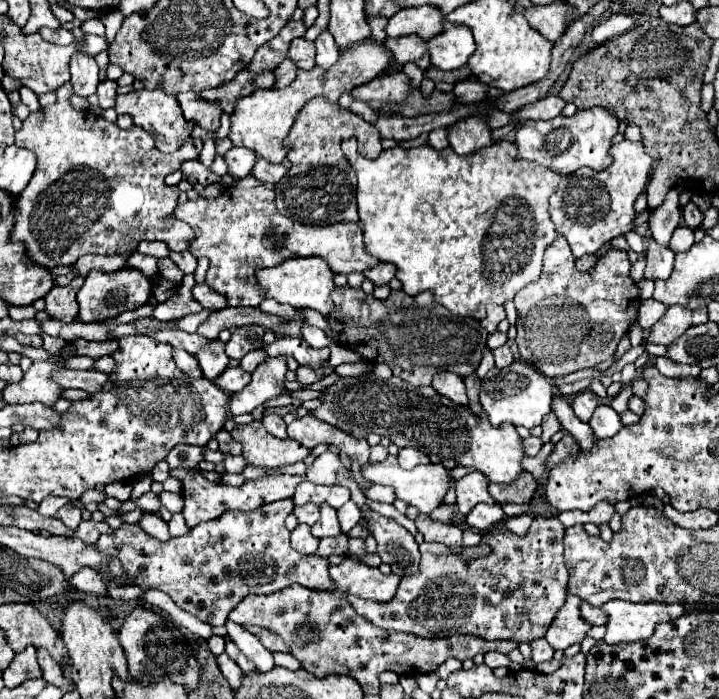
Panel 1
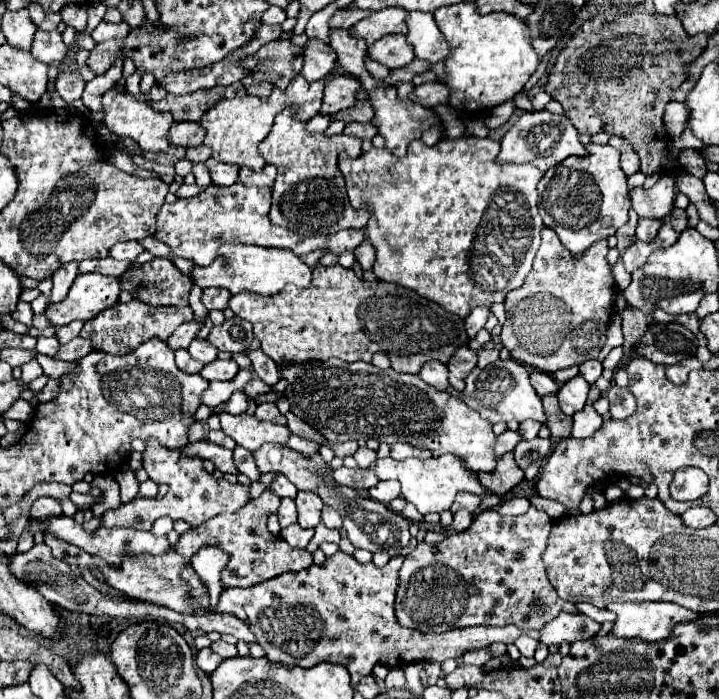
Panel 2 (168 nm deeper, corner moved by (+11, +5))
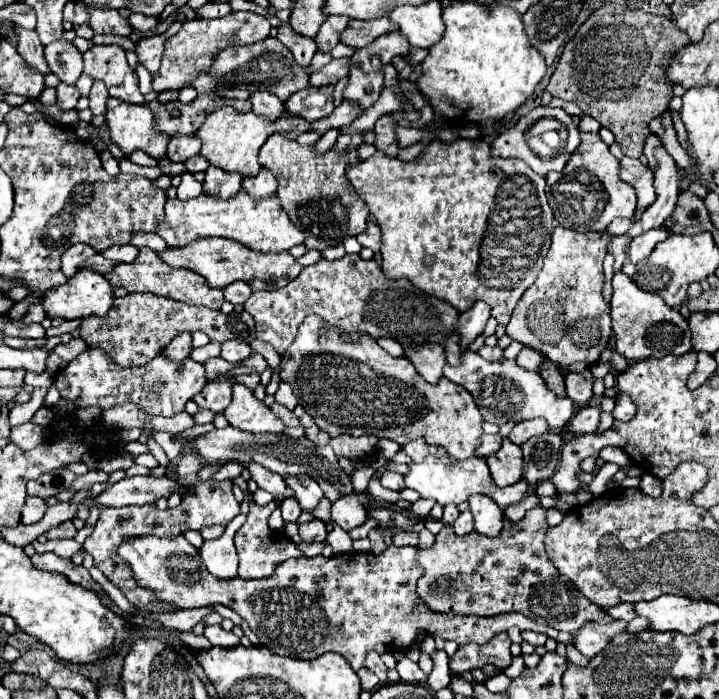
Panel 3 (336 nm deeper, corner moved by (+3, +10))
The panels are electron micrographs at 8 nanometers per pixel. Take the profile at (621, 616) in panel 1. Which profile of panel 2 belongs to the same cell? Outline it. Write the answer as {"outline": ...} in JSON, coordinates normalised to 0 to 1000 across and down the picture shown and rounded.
{"outline":[[[865,861],[846,864],[843,870],[857,878],[851,907],[901,918],[924,916],[940,890],[965,887],[971,881],[971,876],[935,861]]]}

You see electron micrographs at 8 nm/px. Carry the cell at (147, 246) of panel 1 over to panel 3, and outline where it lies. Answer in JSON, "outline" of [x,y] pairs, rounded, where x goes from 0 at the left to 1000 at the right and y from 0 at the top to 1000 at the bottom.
{"outline":[[[159,351],[156,356],[145,356],[142,362],[147,371],[156,371],[161,376],[184,376],[192,365],[192,356],[186,351]]]}

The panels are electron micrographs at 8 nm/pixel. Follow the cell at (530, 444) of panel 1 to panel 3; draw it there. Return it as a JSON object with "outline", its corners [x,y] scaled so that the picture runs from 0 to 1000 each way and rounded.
{"outline":[[[693,619],[690,622],[673,622],[662,648],[656,648],[656,651],[679,654],[682,648],[690,648],[690,642],[695,642],[695,634],[698,634],[698,622],[693,622]]]}

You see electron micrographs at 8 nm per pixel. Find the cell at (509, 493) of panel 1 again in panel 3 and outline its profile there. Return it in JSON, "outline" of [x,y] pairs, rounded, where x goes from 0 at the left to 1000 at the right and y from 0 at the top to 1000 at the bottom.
{"outline":[[[701,625],[701,637],[690,648],[679,651],[676,662],[690,694],[704,697],[723,688],[726,682],[726,645],[720,637],[707,631],[707,625]]]}

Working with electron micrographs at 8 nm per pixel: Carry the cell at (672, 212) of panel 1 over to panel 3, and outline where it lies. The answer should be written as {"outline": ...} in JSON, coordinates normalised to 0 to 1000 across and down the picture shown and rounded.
{"outline":[[[879,225],[862,227],[862,256],[882,268],[885,282],[887,282],[887,296],[901,296],[912,288],[910,250],[887,227],[879,227]]]}

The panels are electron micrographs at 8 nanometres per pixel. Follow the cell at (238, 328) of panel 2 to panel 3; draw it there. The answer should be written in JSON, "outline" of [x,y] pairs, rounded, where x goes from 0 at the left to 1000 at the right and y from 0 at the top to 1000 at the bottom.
{"outline":[[[178,419],[161,425],[145,454],[120,454],[111,462],[111,482],[128,499],[142,499],[167,525],[197,525],[211,516],[248,476],[284,474],[292,488],[312,491],[320,485],[350,491],[356,485],[350,451],[328,442],[320,451],[282,438],[256,436],[211,419]]]}

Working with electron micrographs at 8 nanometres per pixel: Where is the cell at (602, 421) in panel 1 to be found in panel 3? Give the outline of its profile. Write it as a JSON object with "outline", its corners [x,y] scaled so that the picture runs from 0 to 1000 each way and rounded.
{"outline":[[[812,582],[787,608],[787,617],[796,619],[796,622],[826,619],[829,611],[832,611],[832,599],[834,599],[834,585],[829,585],[829,582]]]}

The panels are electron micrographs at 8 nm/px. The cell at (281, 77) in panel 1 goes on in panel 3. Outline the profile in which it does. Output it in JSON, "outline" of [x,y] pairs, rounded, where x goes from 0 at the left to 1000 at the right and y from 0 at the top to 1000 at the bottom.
{"outline":[[[353,130],[348,147],[350,147],[350,159],[356,165],[370,167],[373,173],[387,173],[395,162],[395,147],[373,130]]]}

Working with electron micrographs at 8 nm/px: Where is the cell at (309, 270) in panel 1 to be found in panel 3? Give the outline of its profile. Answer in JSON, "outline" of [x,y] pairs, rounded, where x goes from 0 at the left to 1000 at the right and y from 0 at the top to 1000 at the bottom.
{"outline":[[[287,339],[278,345],[267,345],[267,351],[256,353],[234,353],[231,359],[220,362],[236,382],[256,382],[275,393],[281,393],[292,411],[312,413],[325,402],[342,402],[356,416],[378,416],[384,411],[395,411],[403,402],[409,402],[420,379],[412,376],[412,371],[395,359],[395,362],[356,362],[350,356],[342,356],[339,351],[323,345],[323,342],[306,342],[306,339]]]}

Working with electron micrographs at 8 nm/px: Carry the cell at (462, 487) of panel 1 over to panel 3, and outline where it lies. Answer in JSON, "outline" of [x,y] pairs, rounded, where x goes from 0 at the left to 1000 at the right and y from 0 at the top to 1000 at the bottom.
{"outline":[[[656,708],[651,720],[659,737],[659,757],[679,768],[690,768],[690,763],[695,763],[698,757],[698,742],[701,742],[695,725],[676,708]]]}

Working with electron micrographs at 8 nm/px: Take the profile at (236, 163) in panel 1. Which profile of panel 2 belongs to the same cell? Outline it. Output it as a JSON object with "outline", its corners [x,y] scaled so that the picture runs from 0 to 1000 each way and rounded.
{"outline":[[[292,226],[287,232],[287,240],[292,246],[292,255],[300,266],[323,266],[331,258],[331,243],[334,237],[323,237],[323,235],[312,235],[312,232],[300,232],[298,226]]]}

